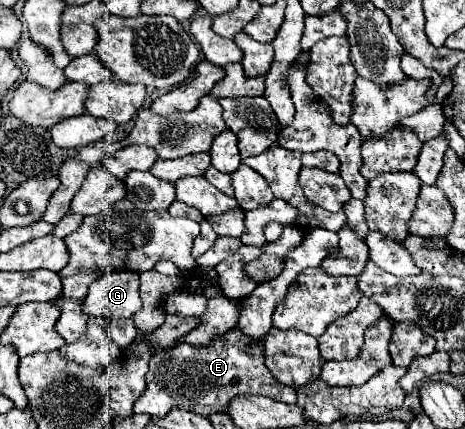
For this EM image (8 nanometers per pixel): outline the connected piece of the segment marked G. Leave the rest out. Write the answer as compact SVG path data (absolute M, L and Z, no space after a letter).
M133 271L109 273L97 279L85 297L83 311L105 319L131 319L139 309L139 275Z

